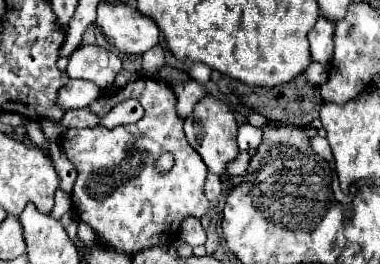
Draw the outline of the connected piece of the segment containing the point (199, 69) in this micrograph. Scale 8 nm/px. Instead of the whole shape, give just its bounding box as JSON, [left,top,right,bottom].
[188,63,211,84]

